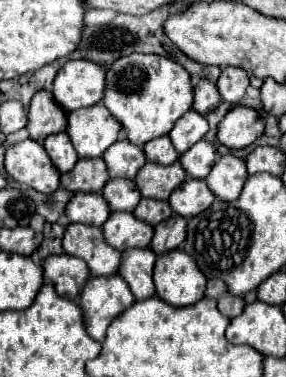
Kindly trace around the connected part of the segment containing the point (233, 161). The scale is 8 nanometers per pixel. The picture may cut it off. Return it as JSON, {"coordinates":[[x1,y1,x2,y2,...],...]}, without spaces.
{"coordinates":[[224,155,218,157,216,165,212,167,212,173,206,177,206,183,216,197,224,201,234,201,240,197,246,179,246,159,240,159,236,155]]}

